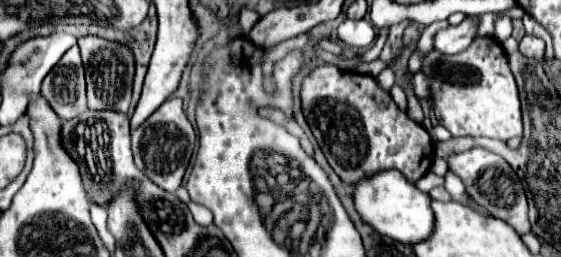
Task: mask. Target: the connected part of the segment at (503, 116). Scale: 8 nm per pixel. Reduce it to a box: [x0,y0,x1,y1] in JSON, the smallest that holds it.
[421,38,523,140]

